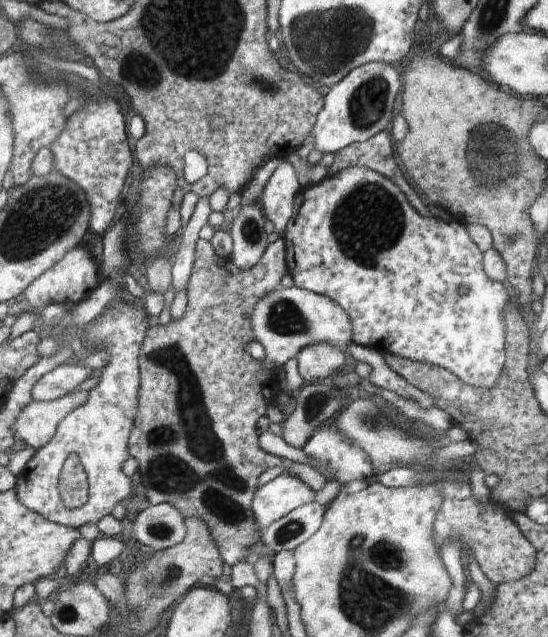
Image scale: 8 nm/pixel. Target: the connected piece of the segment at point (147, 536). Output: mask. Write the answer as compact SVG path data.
M171 504L147 507L133 521L133 537L157 552L183 543L186 533L185 517Z

